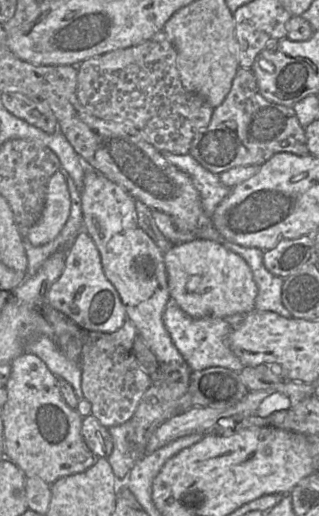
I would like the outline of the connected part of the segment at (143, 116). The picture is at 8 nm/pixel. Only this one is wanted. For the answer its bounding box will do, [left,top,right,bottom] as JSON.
[77,32,214,154]

